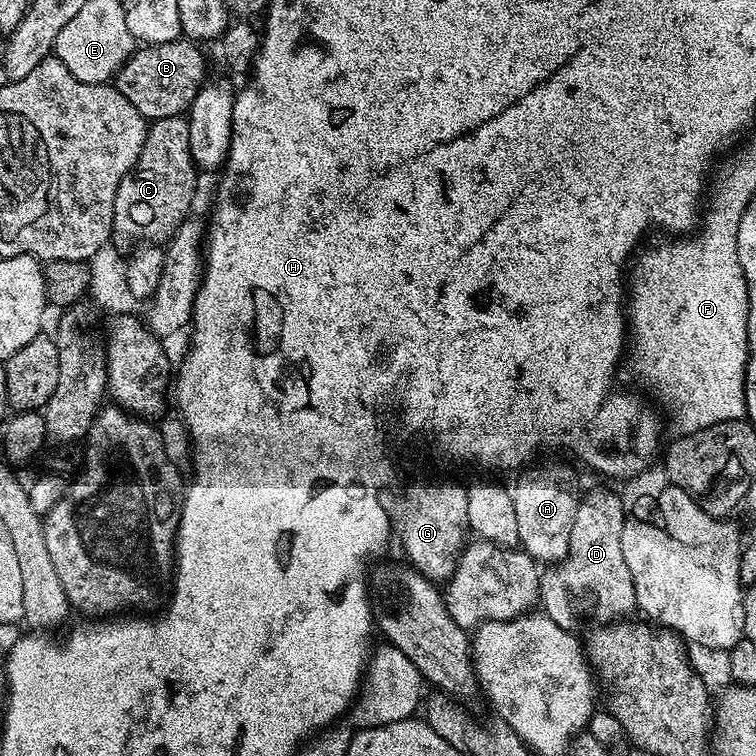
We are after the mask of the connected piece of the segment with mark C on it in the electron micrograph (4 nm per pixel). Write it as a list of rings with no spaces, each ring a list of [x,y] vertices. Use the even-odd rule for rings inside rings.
[[[171,116],[149,123],[146,142],[138,162],[122,178],[118,194],[114,194],[114,222],[112,223],[111,243],[120,250],[131,250],[141,244],[163,245],[172,239],[178,226],[189,219],[192,199],[196,196],[196,175],[198,169],[190,154],[190,126],[184,116]]]

